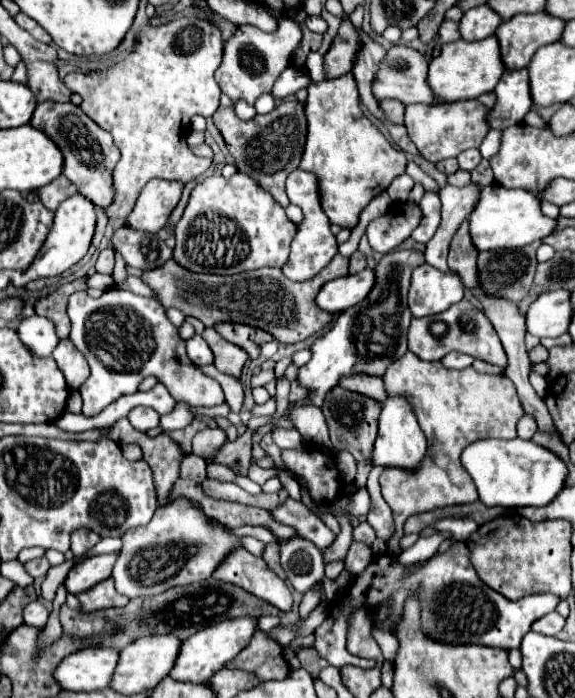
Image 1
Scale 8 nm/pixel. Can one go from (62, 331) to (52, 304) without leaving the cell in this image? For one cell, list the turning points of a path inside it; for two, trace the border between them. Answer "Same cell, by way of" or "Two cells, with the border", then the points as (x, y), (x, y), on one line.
Same cell, by way of (59, 318)

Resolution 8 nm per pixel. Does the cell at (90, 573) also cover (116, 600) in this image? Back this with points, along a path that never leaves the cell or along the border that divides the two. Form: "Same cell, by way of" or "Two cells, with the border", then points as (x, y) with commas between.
Two cells, with the border (77, 595), (92, 589), (101, 581), (112, 577)

